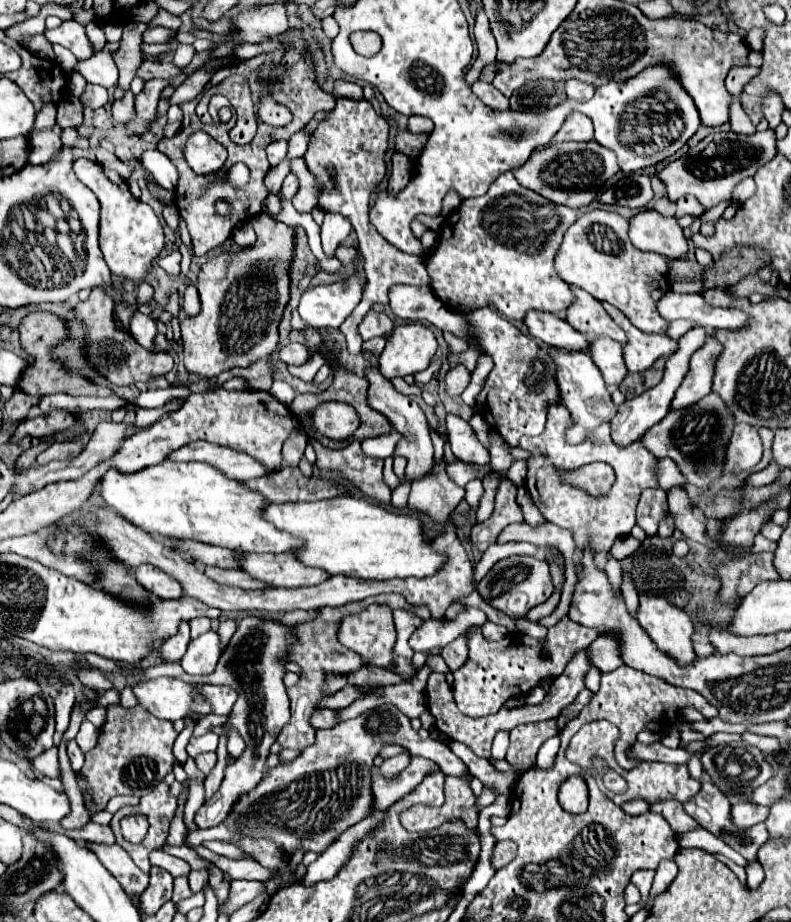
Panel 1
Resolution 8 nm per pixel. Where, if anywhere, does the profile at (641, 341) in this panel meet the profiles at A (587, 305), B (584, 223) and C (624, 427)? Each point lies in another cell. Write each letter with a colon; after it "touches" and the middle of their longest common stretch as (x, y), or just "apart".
A: touches (616, 323)
B: touches (631, 322)
C: touches (674, 352)

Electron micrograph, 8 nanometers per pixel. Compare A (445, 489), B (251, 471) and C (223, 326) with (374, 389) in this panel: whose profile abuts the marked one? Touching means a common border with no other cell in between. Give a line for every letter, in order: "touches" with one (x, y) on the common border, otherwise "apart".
A: touches (425, 475)
B: apart
C: apart

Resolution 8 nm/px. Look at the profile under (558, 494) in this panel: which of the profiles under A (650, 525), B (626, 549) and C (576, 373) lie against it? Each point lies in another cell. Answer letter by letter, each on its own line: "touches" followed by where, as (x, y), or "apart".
A: touches (639, 499)
B: touches (616, 539)
C: touches (572, 423)

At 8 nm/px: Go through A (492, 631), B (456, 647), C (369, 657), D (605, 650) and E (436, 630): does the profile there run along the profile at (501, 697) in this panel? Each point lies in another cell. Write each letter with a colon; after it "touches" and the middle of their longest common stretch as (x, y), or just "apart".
A: touches (492, 640)
B: touches (468, 652)
C: apart
D: touches (591, 642)
E: touches (471, 626)

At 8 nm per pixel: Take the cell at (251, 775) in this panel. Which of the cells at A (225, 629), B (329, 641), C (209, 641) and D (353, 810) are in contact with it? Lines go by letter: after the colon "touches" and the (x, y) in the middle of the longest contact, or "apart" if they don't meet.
A: touches (231, 637)
B: touches (289, 712)
C: touches (200, 674)
D: touches (235, 805)

